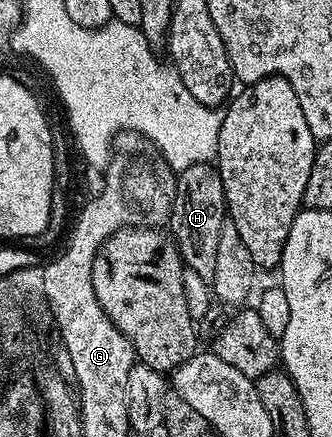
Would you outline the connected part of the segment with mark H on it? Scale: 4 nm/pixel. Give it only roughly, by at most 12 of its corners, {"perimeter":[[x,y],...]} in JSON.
{"perimeter":[[218,165],[181,170],[169,230],[184,267],[214,276],[227,201]]}

